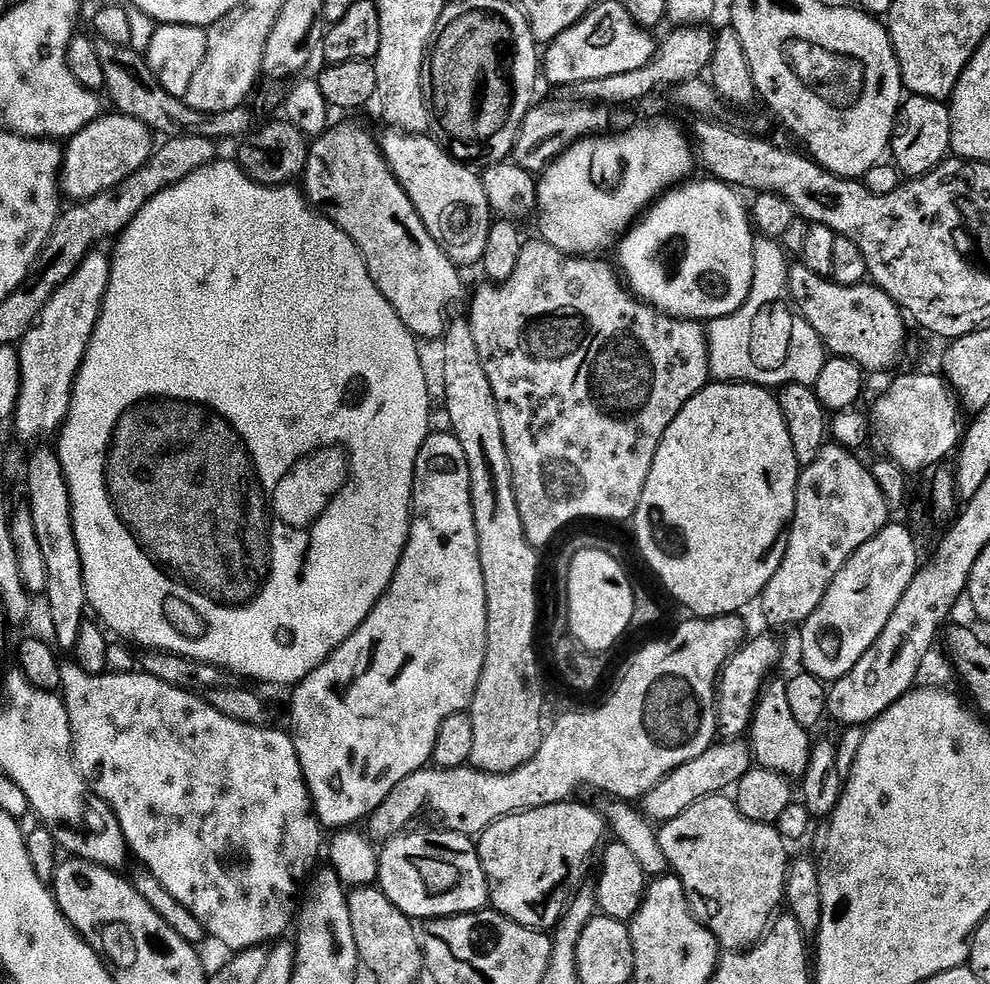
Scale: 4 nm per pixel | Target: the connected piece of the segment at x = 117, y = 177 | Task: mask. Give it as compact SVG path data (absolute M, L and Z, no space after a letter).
M101 115L93 124L88 124L67 141L68 148L66 144L58 184L63 195L68 195L72 202L89 200L107 188L113 188L152 157L154 143L150 129L129 116L111 115Z

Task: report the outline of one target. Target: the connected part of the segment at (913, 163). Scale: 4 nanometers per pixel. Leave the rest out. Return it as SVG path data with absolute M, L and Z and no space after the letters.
M909 95L901 103L896 128L892 131L890 156L905 177L915 178L932 172L949 159L952 147L952 109L943 100Z

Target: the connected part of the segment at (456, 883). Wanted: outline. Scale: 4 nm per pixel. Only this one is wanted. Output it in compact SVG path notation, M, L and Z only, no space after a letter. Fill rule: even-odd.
M424 826L421 832L408 831L412 830L404 830L399 834L393 835L396 837L384 849L381 847L378 852L378 887L380 891L388 895L390 902L394 902L394 906L398 906L398 910L402 910L410 918L417 918L416 916L424 916L423 918L443 918L446 916L462 916L465 912L483 912L489 907L488 879L484 873L484 867L480 861L480 854L473 837L464 836L461 832L449 832L439 826Z

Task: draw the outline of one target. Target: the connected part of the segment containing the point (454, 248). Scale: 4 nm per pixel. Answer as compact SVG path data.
M399 130L384 131L388 132L379 133L378 136L384 161L395 174L396 181L406 190L410 202L414 202L430 234L442 242L453 264L479 265L486 254L486 244L491 239L494 223L494 213L481 173L471 172L467 163L459 164L446 149L439 148L431 140L431 135Z

